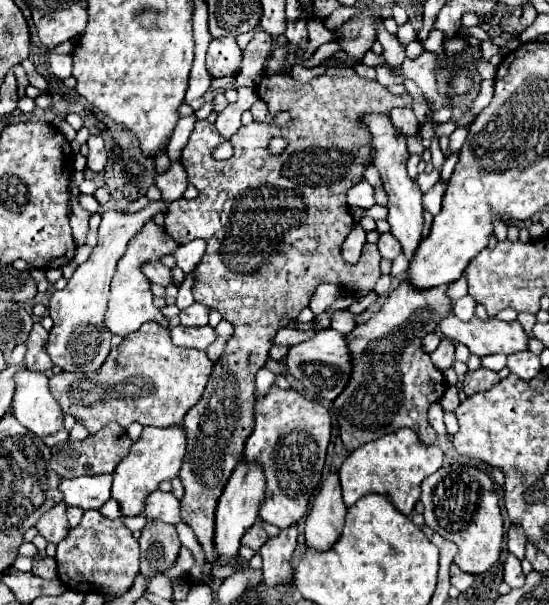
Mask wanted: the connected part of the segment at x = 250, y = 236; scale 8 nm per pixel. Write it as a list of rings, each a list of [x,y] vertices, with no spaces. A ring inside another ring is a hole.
[[[278,45],[268,59],[268,65],[262,73],[262,79],[256,87],[258,97],[266,101],[272,115],[278,111],[288,111],[292,115],[292,125],[278,129],[266,123],[242,125],[232,137],[234,155],[230,159],[218,161],[212,157],[214,149],[226,139],[216,131],[210,121],[196,121],[188,145],[182,153],[182,165],[188,171],[190,183],[200,191],[198,199],[178,199],[170,205],[166,213],[166,231],[178,241],[188,243],[192,239],[204,239],[208,243],[206,255],[196,267],[194,281],[194,299],[206,307],[212,307],[222,313],[226,321],[234,325],[234,333],[226,343],[224,355],[214,363],[212,377],[204,397],[186,413],[186,455],[180,469],[180,481],[184,485],[182,497],[182,519],[194,529],[206,561],[214,561],[216,553],[212,551],[212,529],[214,529],[214,509],[216,501],[232,475],[234,467],[242,459],[244,441],[254,429],[254,375],[264,367],[268,359],[270,341],[280,327],[286,327],[298,317],[298,313],[308,305],[314,289],[320,283],[340,285],[342,291],[372,291],[380,279],[380,253],[376,245],[366,245],[362,249],[360,261],[348,265],[342,259],[342,243],[352,231],[354,219],[348,213],[346,193],[358,181],[364,179],[364,171],[372,165],[372,135],[362,119],[370,113],[388,115],[394,107],[414,107],[414,97],[410,93],[394,95],[374,79],[360,77],[350,65],[342,61],[324,61],[326,71],[318,77],[312,77],[306,83],[300,83],[292,77],[292,71],[284,67],[288,59],[288,45]],[[272,137],[286,139],[286,149],[280,155],[270,153],[268,141]]]

